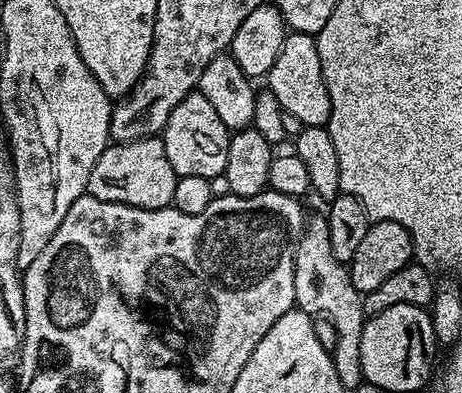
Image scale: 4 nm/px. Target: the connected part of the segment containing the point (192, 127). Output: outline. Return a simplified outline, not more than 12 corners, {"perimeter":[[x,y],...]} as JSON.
{"perimeter":[[198,90],[161,139],[176,177],[224,175],[231,132]]}

